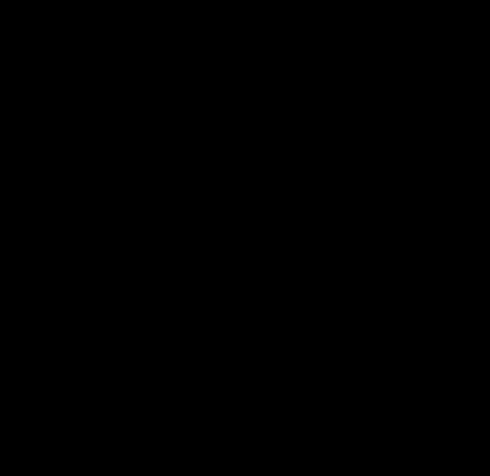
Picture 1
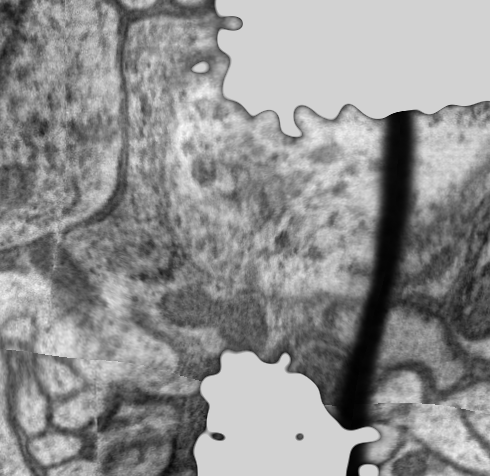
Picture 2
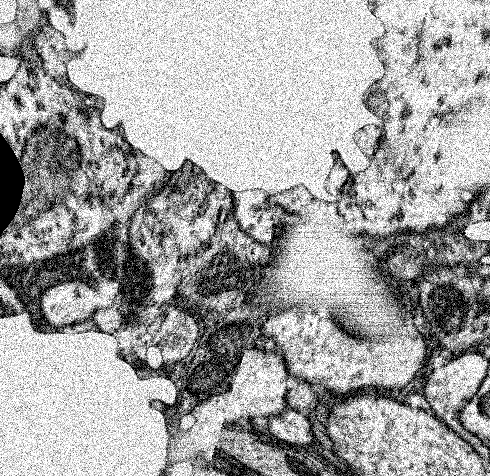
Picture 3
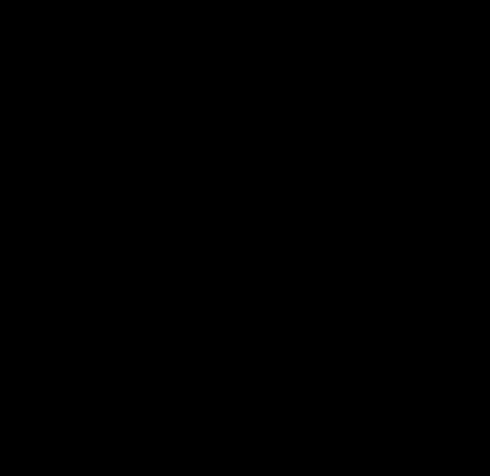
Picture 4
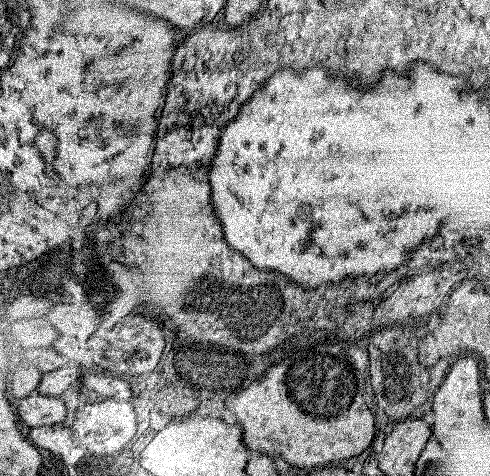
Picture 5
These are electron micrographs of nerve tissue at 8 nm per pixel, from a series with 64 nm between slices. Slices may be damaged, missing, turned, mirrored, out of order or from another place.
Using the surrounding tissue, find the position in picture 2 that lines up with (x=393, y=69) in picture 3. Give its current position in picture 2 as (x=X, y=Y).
(x=348, y=126)

